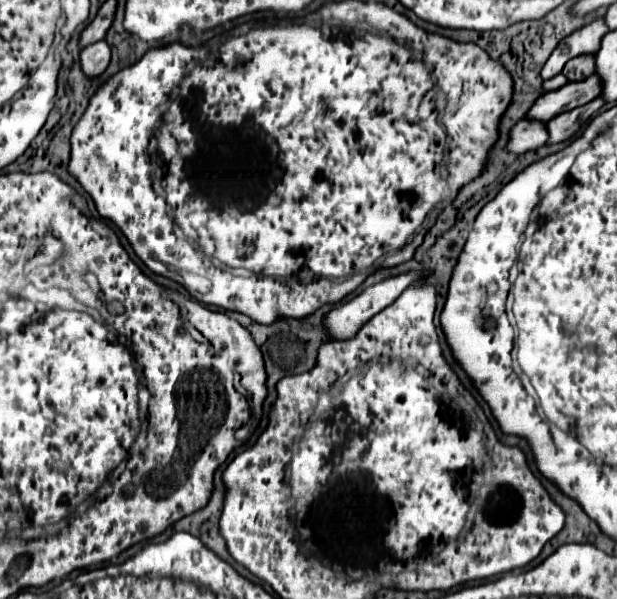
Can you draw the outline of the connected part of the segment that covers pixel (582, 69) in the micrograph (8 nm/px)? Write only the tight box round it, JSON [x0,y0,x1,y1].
[562,55,594,81]

